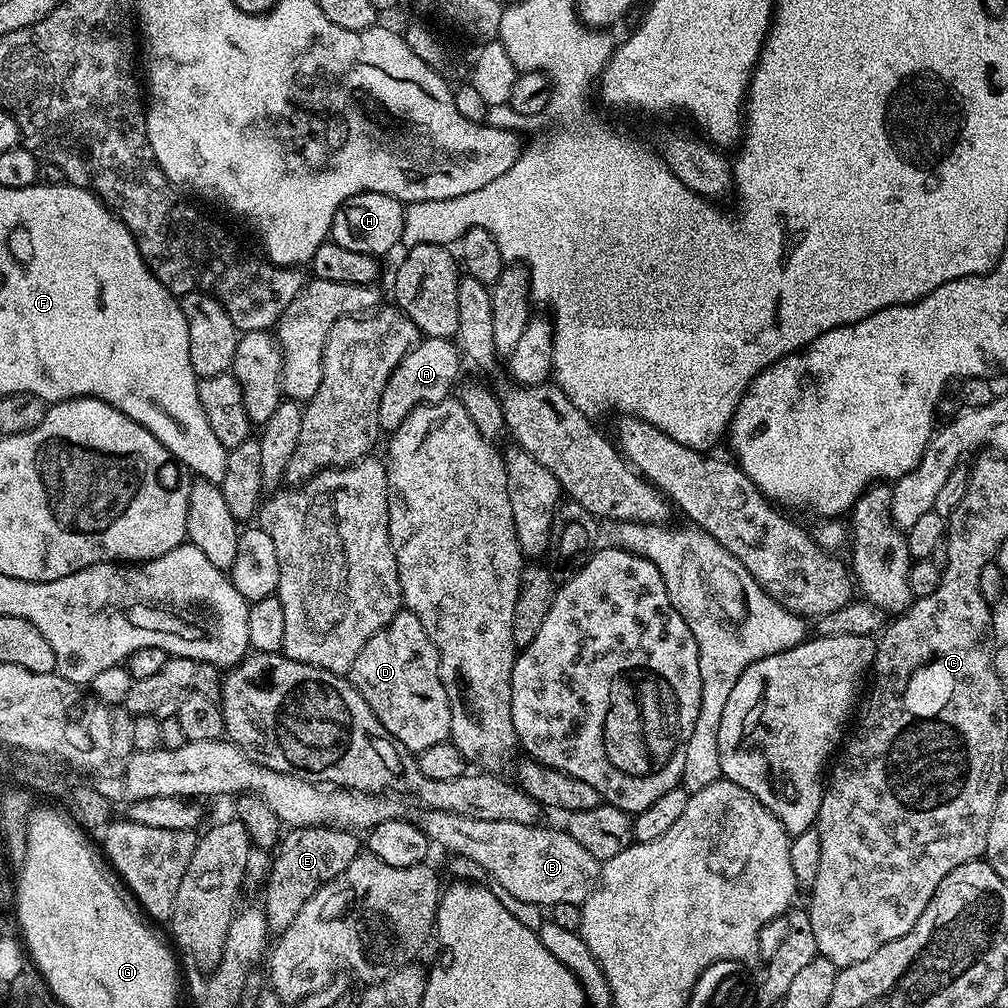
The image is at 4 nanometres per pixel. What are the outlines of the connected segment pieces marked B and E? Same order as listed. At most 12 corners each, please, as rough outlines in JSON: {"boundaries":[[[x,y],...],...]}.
{"boundaries":[[[424,808],[433,845],[508,896],[581,905],[601,865],[563,827]],[[355,831],[283,833],[262,907],[279,934],[356,856]]]}

